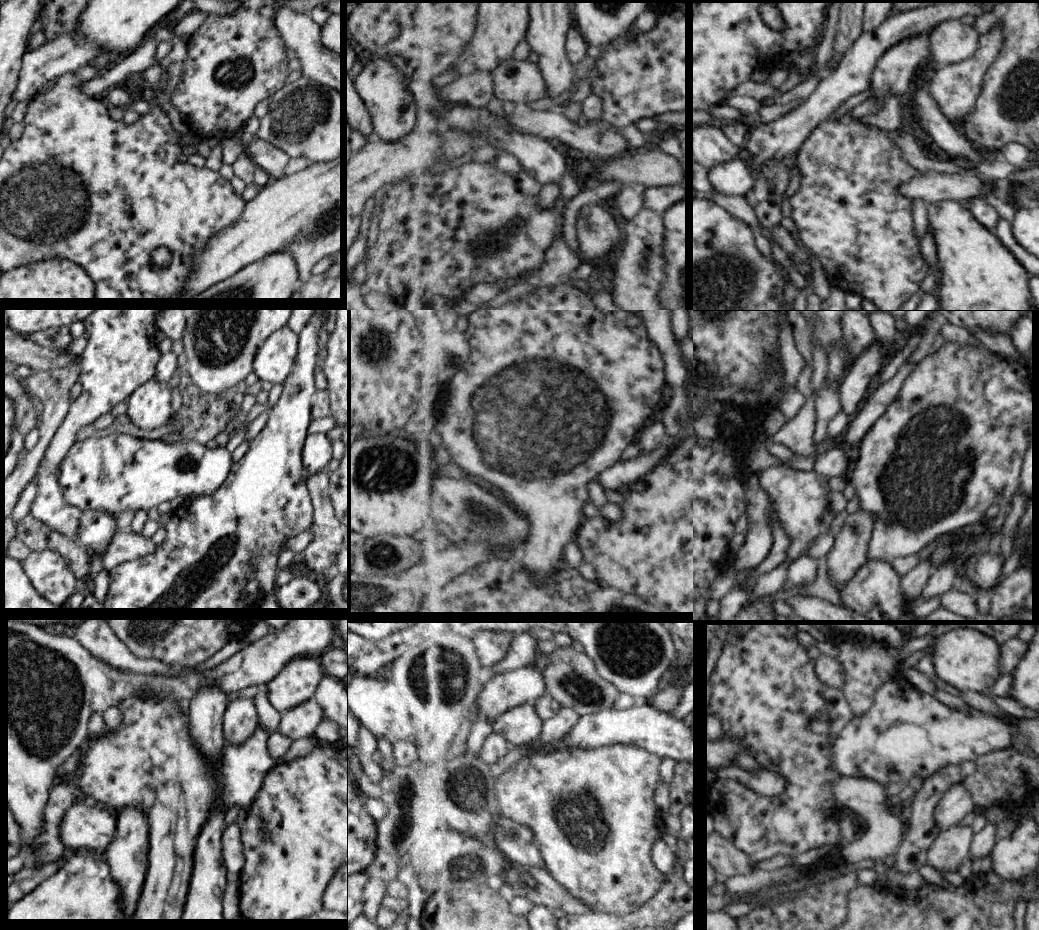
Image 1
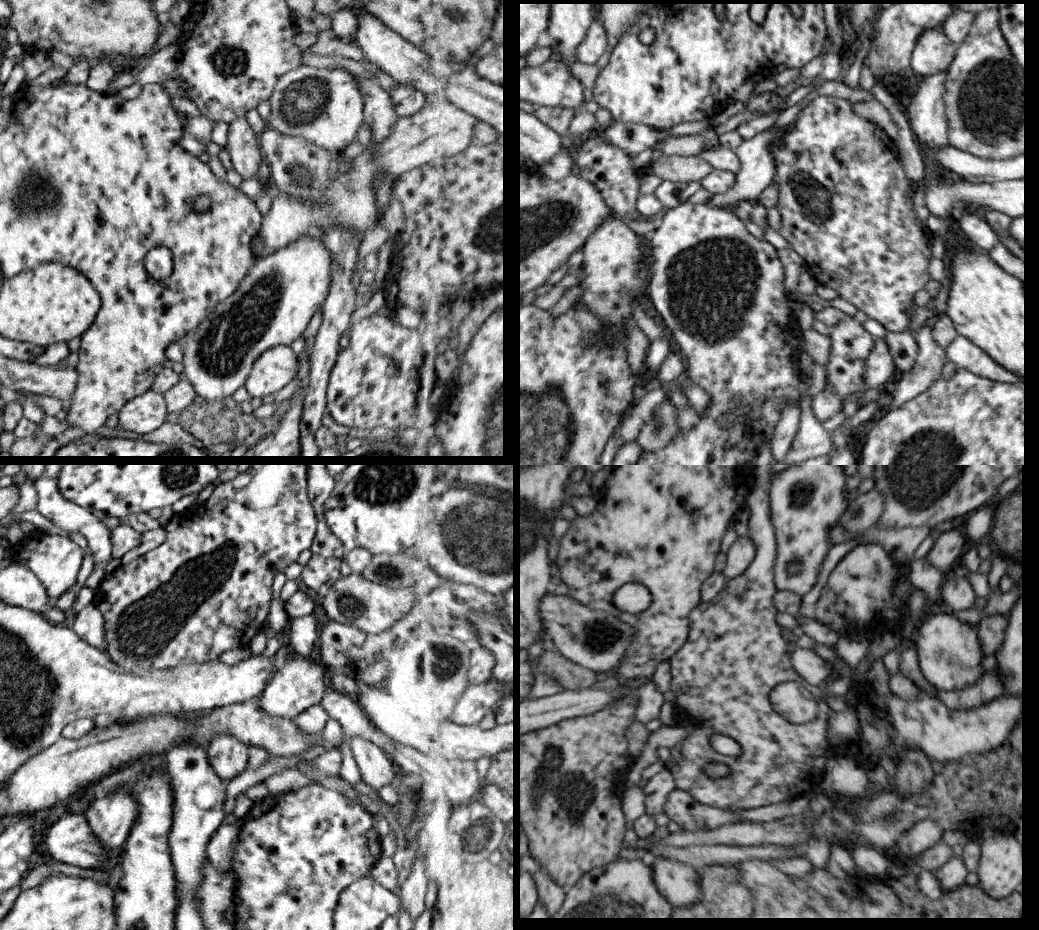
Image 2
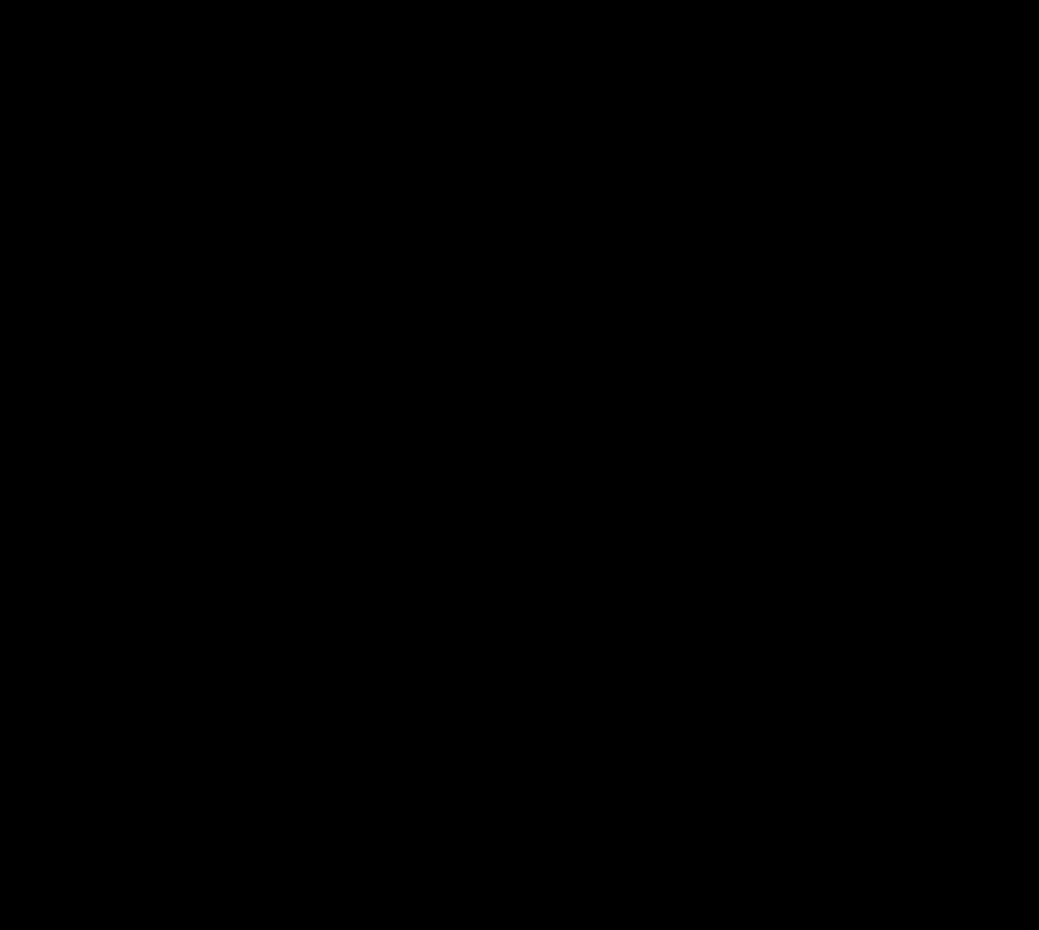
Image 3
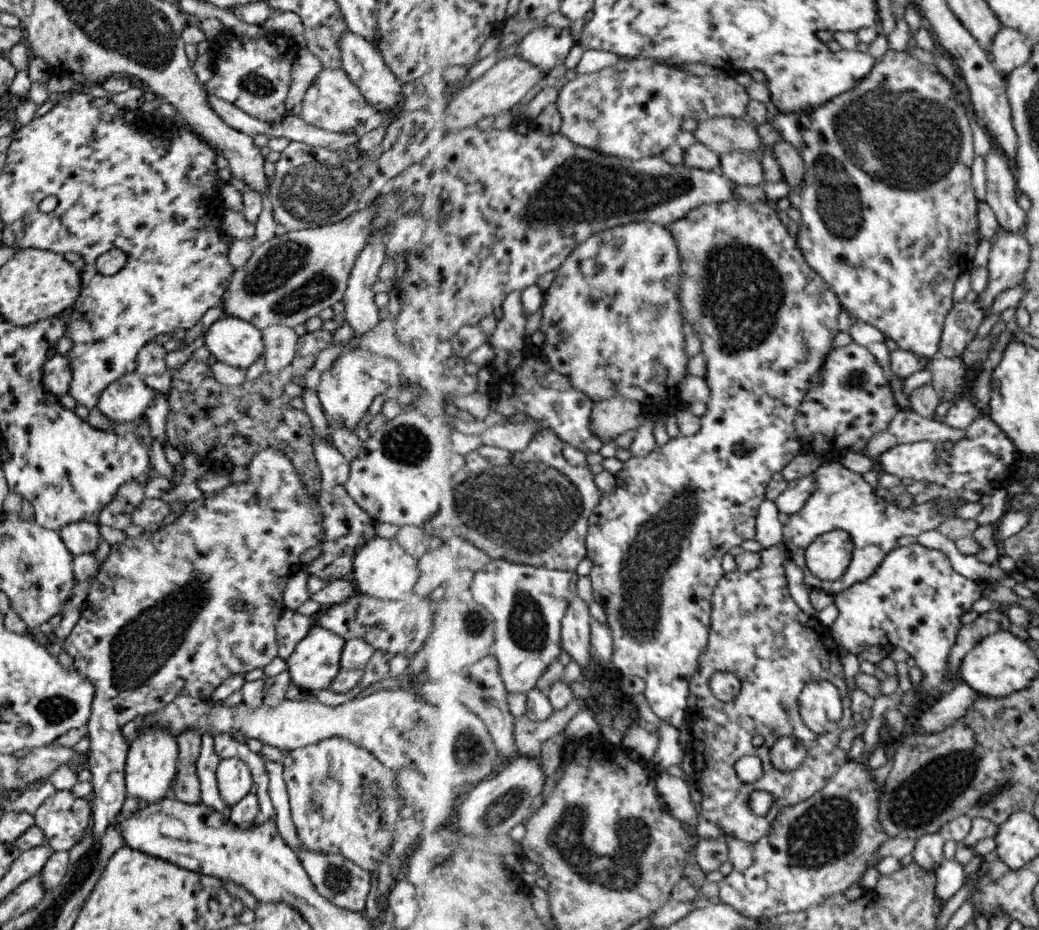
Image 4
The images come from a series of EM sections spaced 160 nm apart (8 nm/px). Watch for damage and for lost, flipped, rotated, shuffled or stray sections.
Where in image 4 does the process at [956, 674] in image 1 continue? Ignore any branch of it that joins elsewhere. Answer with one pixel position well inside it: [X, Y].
[1005, 663]

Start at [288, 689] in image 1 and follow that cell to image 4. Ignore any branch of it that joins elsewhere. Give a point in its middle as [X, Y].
[314, 663]

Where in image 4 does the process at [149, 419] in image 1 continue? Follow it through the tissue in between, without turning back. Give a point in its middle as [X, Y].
[125, 400]

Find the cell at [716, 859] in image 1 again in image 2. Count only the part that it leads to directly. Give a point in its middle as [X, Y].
[684, 809]

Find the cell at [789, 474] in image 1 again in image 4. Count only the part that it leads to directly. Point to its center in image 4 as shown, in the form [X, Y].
[845, 503]

